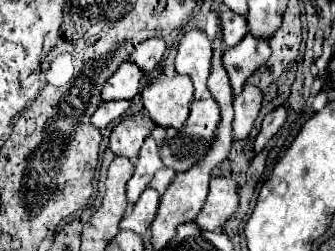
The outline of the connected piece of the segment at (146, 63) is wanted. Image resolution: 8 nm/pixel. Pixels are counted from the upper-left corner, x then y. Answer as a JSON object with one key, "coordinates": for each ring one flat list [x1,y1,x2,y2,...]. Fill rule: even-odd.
{"coordinates":[[147,39,141,45,135,47,135,51,127,57,127,61,135,63,141,71,151,73,153,67,157,67,157,63,161,61,165,53,165,41,163,39]]}

